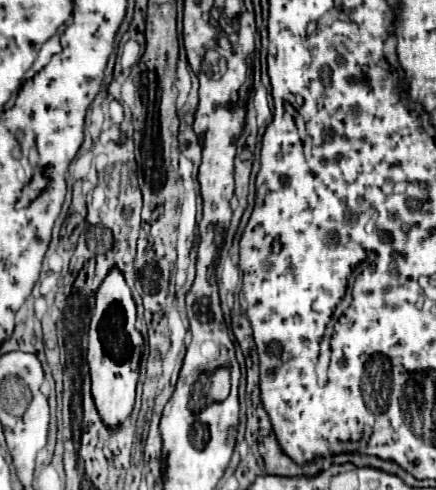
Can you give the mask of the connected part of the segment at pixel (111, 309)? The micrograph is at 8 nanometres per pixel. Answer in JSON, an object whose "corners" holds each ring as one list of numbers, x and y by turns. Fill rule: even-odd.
{"corners":[[113,266,95,294,95,314,89,324,89,350,87,350,87,362,93,382,93,400,103,422,109,428,119,426,131,414,135,404,135,386,143,352,143,336,135,328,135,320,137,312,131,290,123,278,123,272,117,266]]}

